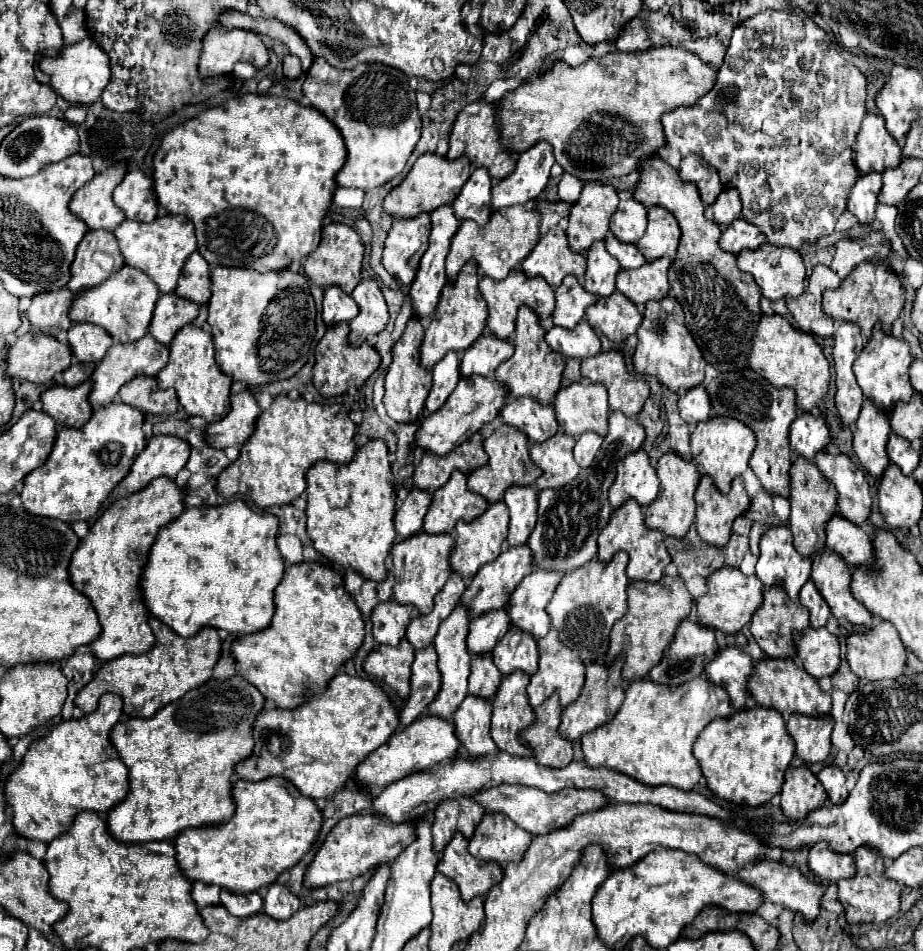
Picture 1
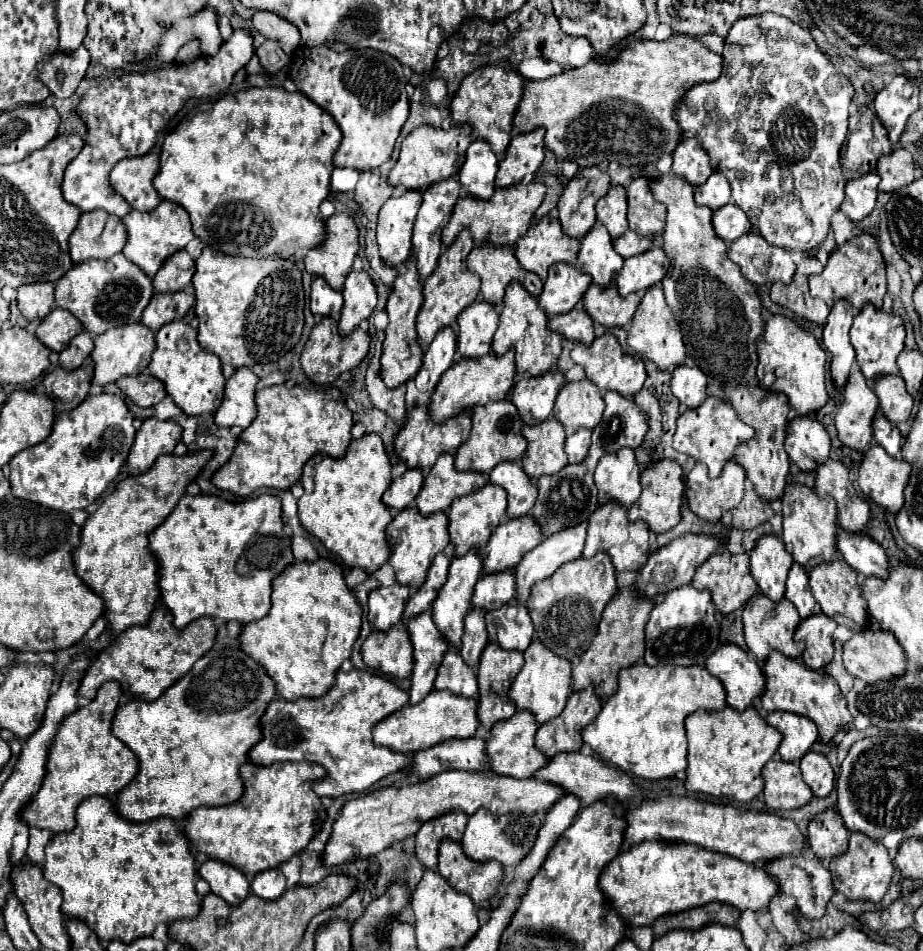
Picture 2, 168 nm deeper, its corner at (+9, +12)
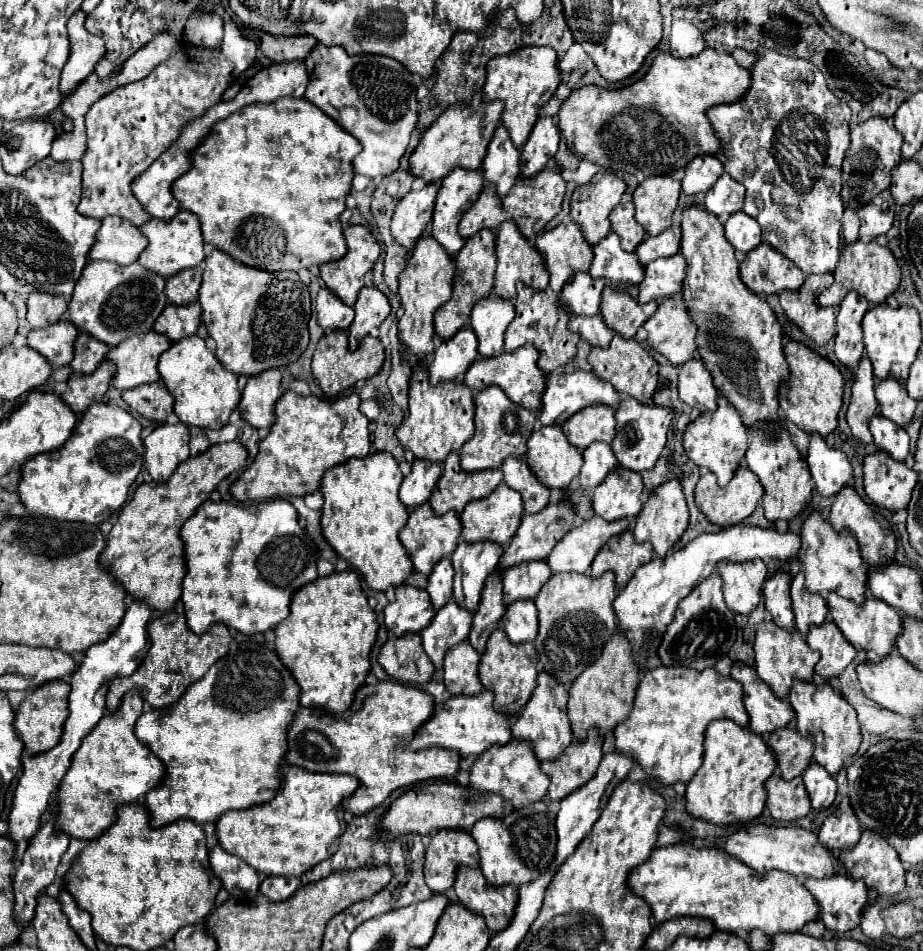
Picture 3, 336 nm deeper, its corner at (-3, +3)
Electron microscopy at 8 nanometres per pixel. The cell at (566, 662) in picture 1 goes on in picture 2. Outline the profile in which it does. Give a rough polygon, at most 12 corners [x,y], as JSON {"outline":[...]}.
{"outline":[[537,637],[509,693],[545,723],[571,693],[571,661]]}

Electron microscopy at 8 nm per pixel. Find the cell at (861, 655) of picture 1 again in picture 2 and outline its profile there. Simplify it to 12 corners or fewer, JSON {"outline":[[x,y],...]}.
{"outline":[[865,629],[843,645],[845,669],[867,683],[905,671],[899,641]]}

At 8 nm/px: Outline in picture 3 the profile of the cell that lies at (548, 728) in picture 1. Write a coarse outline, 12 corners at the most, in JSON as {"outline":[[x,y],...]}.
{"outline":[[517,738],[475,760],[467,788],[513,810],[543,800],[547,774]]}

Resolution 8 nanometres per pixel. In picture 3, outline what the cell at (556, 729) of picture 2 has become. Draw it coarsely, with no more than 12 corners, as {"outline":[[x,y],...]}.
{"outline":[[601,742],[569,744],[541,770],[547,798],[563,800],[587,784],[601,762]]}

